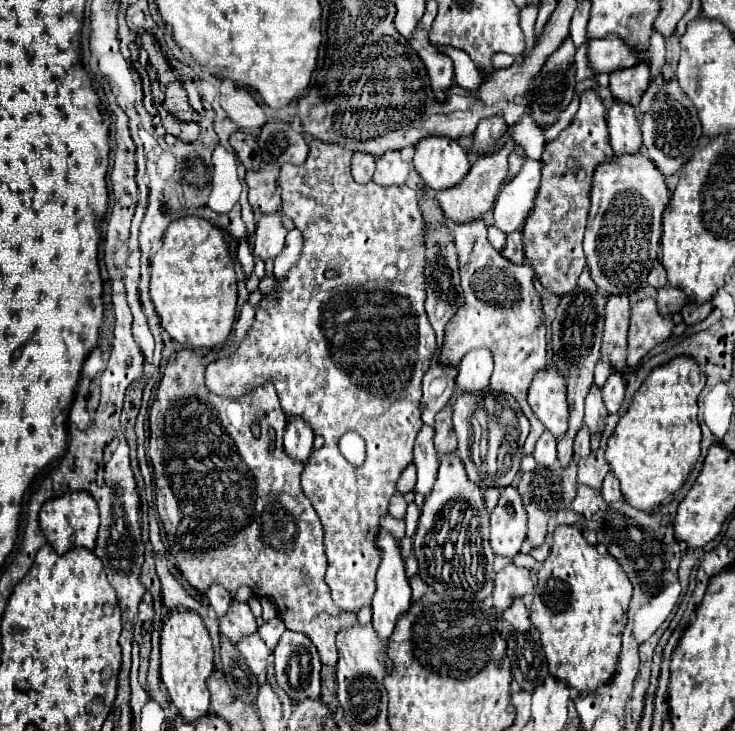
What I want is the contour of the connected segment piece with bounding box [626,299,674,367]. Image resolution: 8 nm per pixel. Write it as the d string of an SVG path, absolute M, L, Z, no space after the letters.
M640 299L632 307L630 331L628 331L628 367L636 367L642 357L662 341L666 341L672 333L672 319L662 317L656 311L654 299Z

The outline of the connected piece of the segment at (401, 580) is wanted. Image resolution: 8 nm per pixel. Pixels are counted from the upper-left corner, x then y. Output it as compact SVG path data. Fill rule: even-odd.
M380 529L380 533L378 533L378 547L382 551L382 561L380 561L380 567L376 573L376 593L372 597L372 611L374 611L372 623L374 623L374 629L378 631L380 639L388 639L394 631L398 615L408 611L408 607L412 603L412 591L410 591L410 585L408 585L408 579L404 573L404 559L400 555L398 541L386 529Z

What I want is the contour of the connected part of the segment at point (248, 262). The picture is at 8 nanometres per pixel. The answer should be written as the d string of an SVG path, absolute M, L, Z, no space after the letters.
M240 239L240 245L238 245L238 261L240 261L244 273L250 275L252 269L254 269L254 257L252 257L252 249L250 249L248 239Z

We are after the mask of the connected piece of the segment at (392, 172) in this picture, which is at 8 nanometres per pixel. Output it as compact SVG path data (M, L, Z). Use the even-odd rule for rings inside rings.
M388 151L376 157L374 183L378 185L402 185L410 173L410 165L402 161L400 151Z

